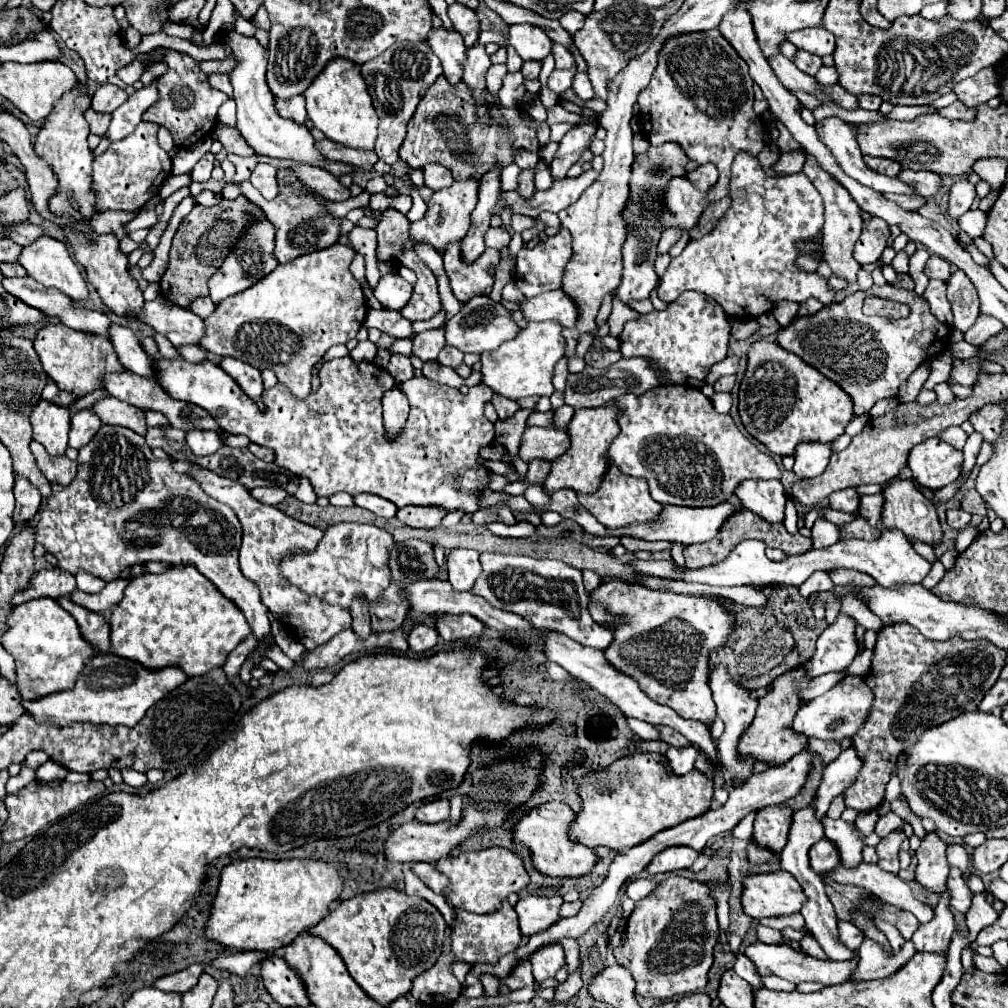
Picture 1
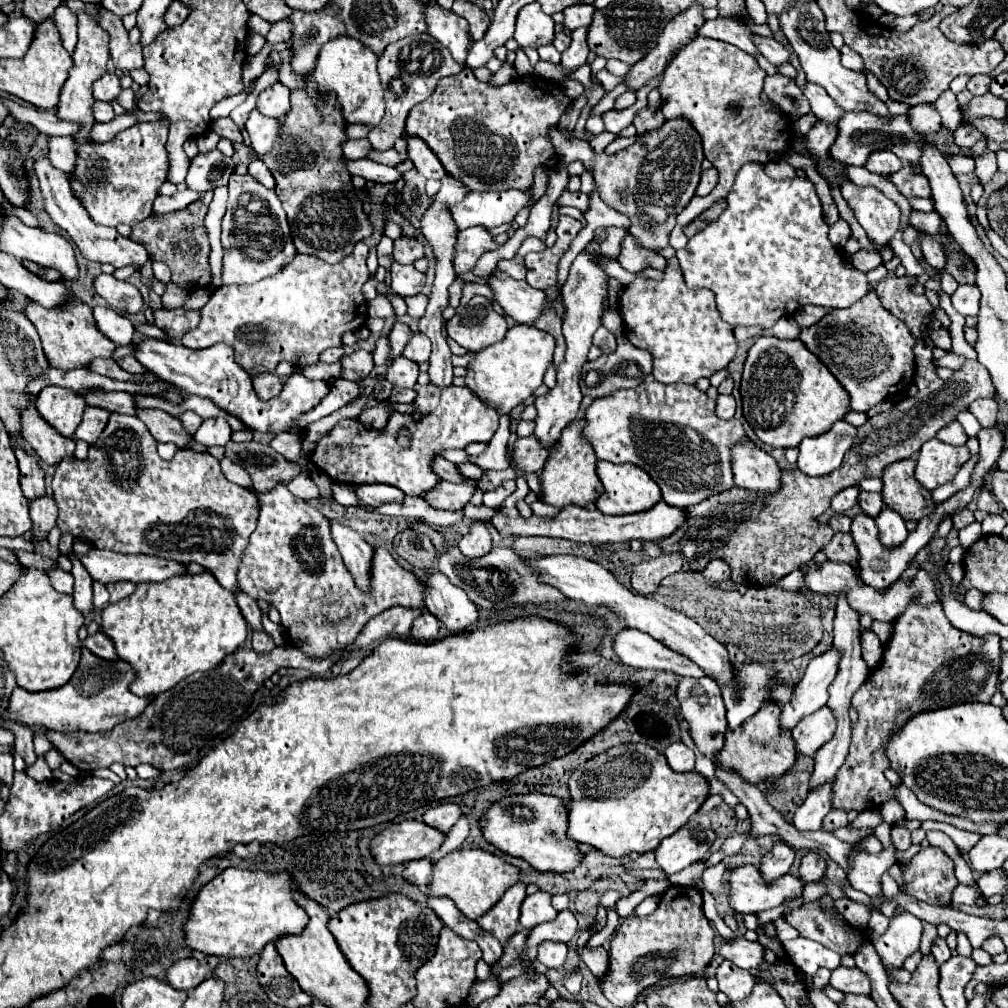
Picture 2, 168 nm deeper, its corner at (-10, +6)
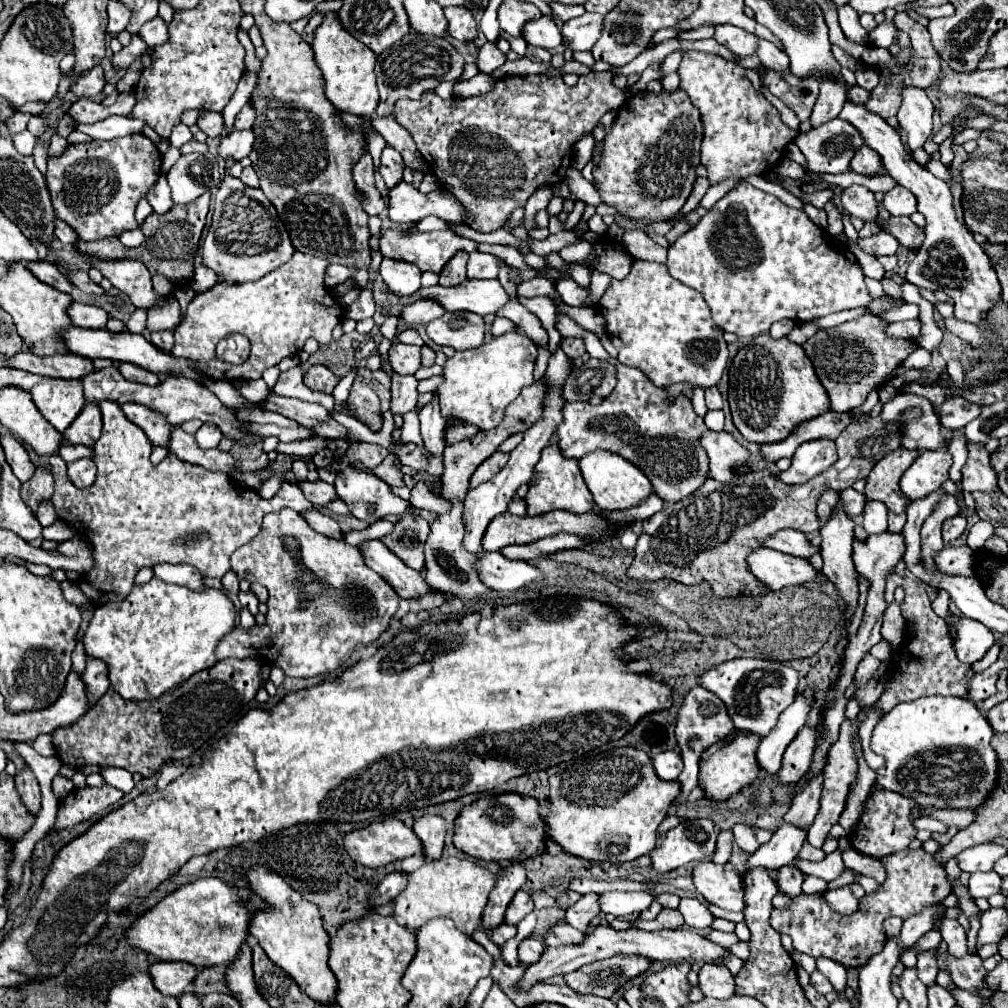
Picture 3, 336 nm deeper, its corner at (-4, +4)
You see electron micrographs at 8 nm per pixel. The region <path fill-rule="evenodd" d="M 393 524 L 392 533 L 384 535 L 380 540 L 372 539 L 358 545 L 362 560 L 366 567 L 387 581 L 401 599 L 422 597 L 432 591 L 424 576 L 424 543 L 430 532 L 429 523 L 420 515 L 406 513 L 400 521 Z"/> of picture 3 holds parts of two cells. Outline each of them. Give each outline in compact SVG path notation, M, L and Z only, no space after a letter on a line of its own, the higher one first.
M412 513L403 514L402 519L393 523L392 533L384 535L380 541L398 556L406 566L416 571L424 571L424 543L430 532L427 519Z
M379 539L364 541L358 549L366 567L387 581L401 599L422 597L432 591L426 583L424 571L406 566Z

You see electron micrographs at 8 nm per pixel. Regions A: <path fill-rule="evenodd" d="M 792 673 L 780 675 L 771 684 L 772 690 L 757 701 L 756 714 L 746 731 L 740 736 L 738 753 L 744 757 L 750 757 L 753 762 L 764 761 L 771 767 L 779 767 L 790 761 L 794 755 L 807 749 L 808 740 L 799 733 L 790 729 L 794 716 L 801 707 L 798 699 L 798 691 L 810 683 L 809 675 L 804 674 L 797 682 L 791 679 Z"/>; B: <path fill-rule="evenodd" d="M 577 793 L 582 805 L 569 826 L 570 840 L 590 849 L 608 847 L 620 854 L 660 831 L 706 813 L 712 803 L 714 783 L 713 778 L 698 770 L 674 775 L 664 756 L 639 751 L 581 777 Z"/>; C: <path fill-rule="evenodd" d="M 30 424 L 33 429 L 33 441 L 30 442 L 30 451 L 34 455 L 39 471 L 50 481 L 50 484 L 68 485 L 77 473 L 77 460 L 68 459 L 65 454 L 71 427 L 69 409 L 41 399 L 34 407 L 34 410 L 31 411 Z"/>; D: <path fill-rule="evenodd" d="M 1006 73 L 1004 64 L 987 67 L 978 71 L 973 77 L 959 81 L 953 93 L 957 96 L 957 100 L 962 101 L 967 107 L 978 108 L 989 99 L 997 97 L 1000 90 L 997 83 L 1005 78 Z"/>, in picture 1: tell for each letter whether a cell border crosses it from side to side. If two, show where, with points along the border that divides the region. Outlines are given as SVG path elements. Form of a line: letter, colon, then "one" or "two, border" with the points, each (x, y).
A: one
B: one
C: two, border (33, 440), (37, 440), (49, 454), (65, 454)
D: one

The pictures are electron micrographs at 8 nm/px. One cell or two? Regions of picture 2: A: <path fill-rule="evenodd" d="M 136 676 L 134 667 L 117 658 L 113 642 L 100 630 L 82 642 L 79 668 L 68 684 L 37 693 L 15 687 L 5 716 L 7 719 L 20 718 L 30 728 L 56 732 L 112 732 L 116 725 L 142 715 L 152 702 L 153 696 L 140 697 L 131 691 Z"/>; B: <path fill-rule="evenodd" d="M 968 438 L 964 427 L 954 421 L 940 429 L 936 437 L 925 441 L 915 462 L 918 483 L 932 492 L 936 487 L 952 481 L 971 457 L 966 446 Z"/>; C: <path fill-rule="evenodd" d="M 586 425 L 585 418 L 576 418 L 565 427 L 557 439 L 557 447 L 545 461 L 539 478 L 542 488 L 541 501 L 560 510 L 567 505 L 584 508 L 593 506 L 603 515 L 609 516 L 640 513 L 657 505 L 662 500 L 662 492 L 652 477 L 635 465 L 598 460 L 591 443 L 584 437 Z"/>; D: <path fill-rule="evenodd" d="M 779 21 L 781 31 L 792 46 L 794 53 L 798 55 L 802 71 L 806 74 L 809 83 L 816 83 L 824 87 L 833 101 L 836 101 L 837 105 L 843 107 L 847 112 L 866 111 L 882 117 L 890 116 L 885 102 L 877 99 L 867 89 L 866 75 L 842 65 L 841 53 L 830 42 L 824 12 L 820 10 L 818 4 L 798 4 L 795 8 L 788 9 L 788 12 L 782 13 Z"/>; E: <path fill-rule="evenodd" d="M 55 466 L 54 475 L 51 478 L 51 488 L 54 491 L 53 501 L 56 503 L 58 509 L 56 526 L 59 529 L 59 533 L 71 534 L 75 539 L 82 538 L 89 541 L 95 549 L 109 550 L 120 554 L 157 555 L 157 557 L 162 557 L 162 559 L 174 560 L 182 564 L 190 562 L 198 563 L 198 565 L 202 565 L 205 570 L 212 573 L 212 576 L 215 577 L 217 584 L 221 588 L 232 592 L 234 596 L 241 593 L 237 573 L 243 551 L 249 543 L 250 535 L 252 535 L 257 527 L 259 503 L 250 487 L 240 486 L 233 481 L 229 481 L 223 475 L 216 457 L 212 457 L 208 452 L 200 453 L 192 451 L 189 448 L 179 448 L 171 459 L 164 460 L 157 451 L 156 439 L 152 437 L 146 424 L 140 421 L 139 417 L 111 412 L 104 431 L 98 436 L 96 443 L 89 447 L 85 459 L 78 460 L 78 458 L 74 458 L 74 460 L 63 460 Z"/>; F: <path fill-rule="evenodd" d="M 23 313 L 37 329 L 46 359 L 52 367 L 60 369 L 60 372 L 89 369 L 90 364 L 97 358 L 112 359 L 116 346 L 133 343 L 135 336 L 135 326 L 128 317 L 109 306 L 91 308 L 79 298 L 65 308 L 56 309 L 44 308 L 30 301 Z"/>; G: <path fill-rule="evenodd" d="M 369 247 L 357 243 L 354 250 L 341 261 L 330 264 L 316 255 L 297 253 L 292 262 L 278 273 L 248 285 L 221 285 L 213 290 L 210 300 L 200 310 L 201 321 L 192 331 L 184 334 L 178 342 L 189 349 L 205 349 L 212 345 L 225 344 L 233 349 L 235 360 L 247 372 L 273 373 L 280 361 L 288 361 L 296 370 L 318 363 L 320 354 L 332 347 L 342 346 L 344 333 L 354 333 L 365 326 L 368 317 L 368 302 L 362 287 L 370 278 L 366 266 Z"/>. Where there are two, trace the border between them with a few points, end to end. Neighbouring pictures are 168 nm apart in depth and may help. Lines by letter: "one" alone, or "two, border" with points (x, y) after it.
A: two, border (82, 645), (86, 646), (97, 656), (110, 660), (117, 658)
B: two, border (935, 437), (949, 444), (965, 445)
C: two, border (599, 460), (595, 470), (601, 482), (602, 491), (593, 505)
D: one
E: one
F: two, border (93, 308), (92, 316), (95, 324), (116, 345)
G: one

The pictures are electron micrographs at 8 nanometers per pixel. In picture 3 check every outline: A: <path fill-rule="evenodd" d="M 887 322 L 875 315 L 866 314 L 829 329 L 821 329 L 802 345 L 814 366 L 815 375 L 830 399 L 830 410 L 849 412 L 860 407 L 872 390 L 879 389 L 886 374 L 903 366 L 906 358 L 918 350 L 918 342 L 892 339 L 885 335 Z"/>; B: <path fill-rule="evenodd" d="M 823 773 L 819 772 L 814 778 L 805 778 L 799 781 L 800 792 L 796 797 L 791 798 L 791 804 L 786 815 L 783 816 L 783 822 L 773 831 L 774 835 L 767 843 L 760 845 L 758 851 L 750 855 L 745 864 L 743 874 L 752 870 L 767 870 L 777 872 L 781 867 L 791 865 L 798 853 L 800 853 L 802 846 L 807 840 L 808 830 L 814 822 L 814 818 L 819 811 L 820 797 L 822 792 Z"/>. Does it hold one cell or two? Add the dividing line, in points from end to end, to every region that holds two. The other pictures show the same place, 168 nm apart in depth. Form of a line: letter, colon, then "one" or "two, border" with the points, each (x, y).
A: one
B: two, border (783, 822), (797, 826), (805, 833)

